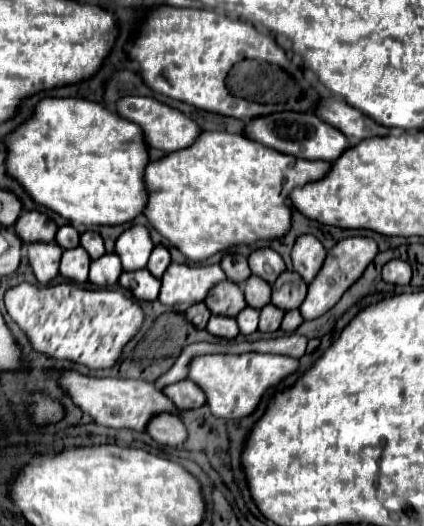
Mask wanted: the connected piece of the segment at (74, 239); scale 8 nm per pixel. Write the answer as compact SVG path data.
M65 225L57 231L55 241L63 247L63 249L73 249L79 247L79 231L73 225Z

